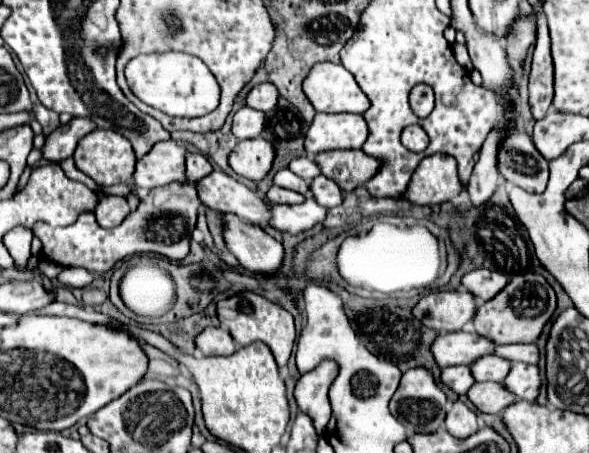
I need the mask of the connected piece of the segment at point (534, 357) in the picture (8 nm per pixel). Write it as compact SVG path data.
M504 344L504 346L496 346L496 354L510 362L538 364L540 360L540 350L536 344Z

